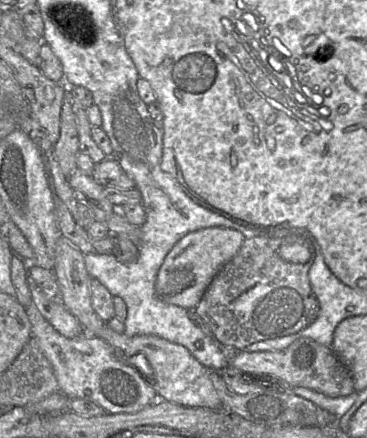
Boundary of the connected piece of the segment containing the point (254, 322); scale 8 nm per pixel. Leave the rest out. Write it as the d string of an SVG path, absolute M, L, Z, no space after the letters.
M304 236L244 239L234 258L213 278L194 311L219 343L242 351L259 341L297 333L316 320L319 302L308 276L314 260L295 264L282 260L278 254L281 245L307 242L301 239Z

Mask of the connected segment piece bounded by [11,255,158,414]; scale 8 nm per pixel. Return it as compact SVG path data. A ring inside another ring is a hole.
M17 255L11 259L11 280L16 289L16 299L24 307L34 337L42 353L52 366L59 390L69 399L82 398L101 406L107 413L135 413L157 399L156 391L142 378L139 372L122 359L114 347L96 337L84 334L75 338L61 335L40 313L32 300L27 282L28 263Z

